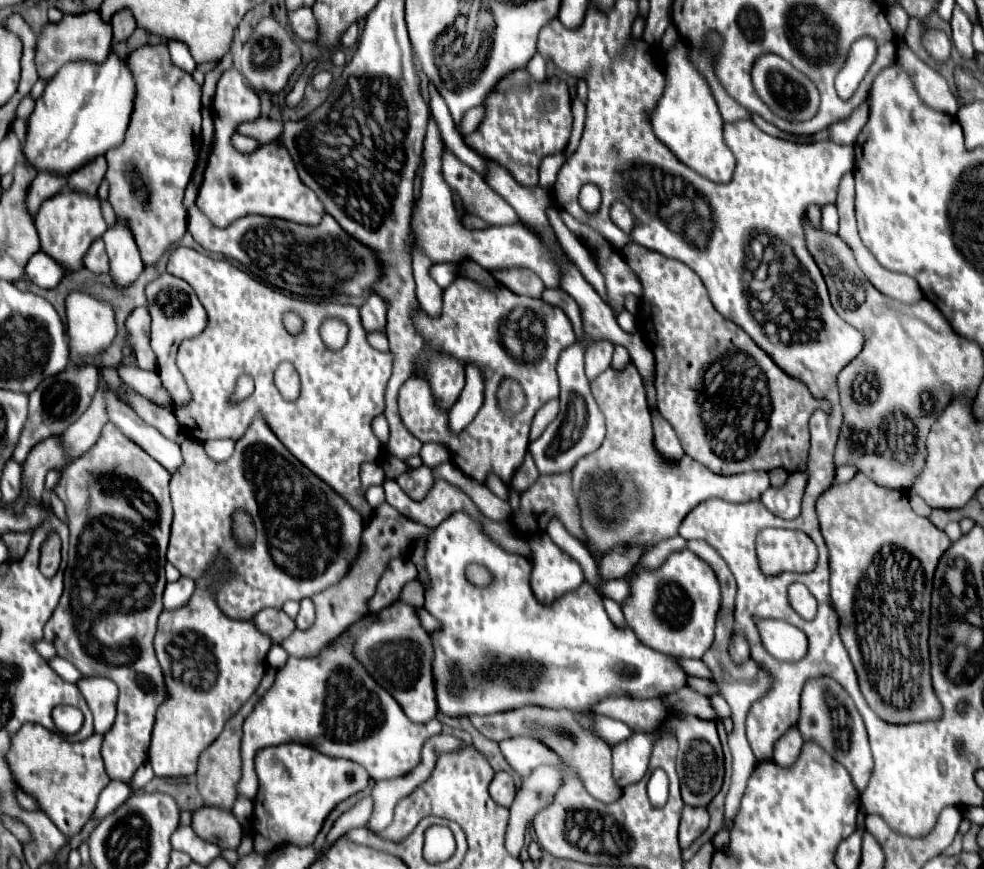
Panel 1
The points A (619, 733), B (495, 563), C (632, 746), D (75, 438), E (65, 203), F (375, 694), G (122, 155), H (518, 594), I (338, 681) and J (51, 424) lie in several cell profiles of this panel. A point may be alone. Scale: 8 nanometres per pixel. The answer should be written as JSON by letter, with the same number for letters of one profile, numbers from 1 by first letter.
{"A":1,"B":2,"C":3,"D":4,"E":5,"F":6,"G":7,"H":2,"I":6,"J":8}

